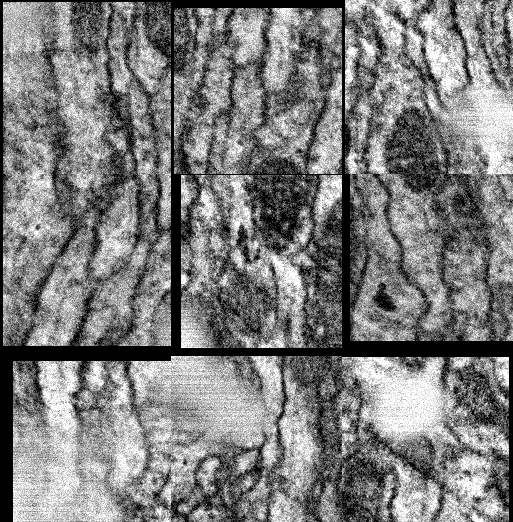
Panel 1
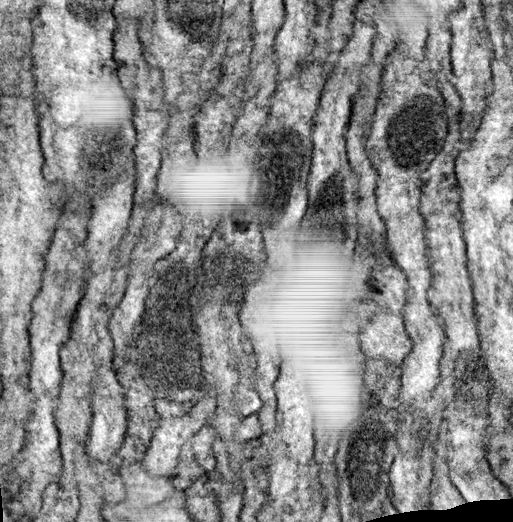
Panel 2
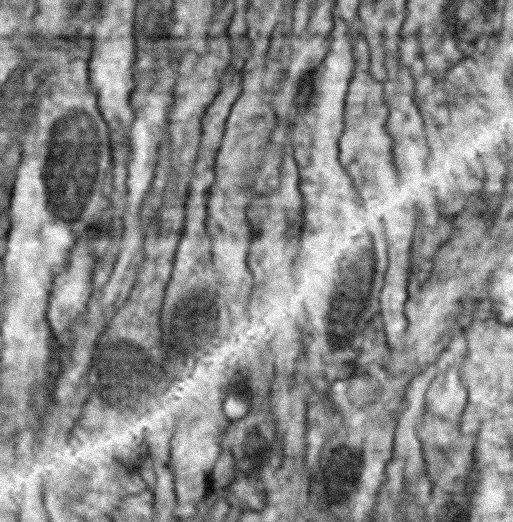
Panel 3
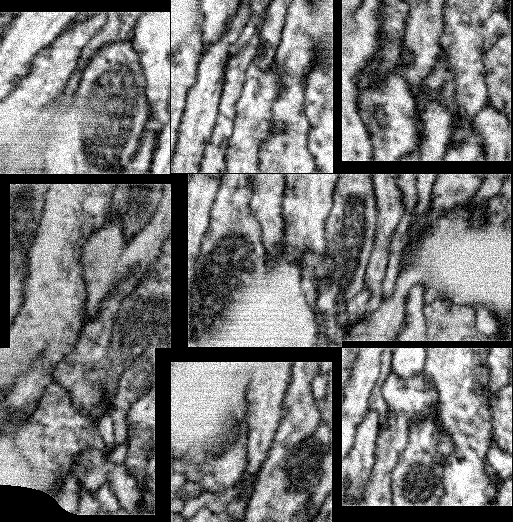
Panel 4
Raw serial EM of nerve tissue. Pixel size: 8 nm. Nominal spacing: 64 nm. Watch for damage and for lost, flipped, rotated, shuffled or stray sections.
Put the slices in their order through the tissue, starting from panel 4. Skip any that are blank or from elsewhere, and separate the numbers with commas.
4, 3, 2, 1

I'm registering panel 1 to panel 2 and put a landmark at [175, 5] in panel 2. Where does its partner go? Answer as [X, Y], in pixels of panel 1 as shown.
[153, 29]

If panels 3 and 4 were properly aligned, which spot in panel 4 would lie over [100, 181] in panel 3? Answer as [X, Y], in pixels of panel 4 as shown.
[136, 134]

